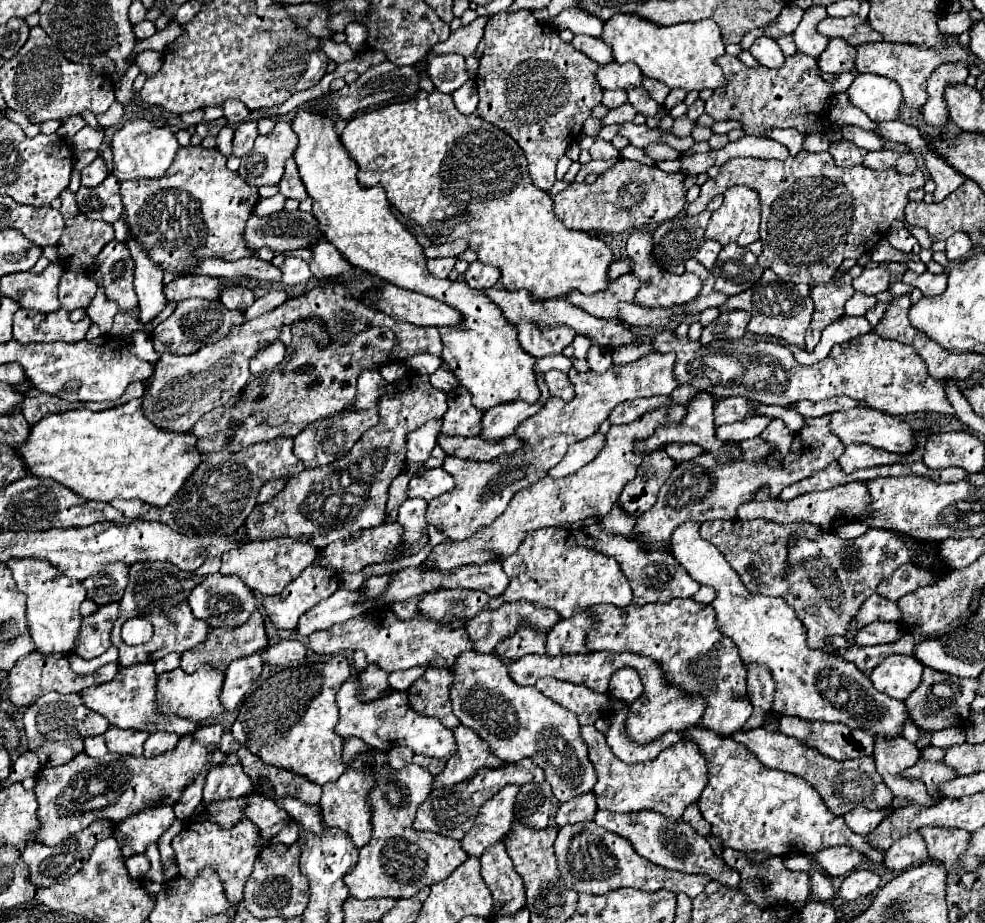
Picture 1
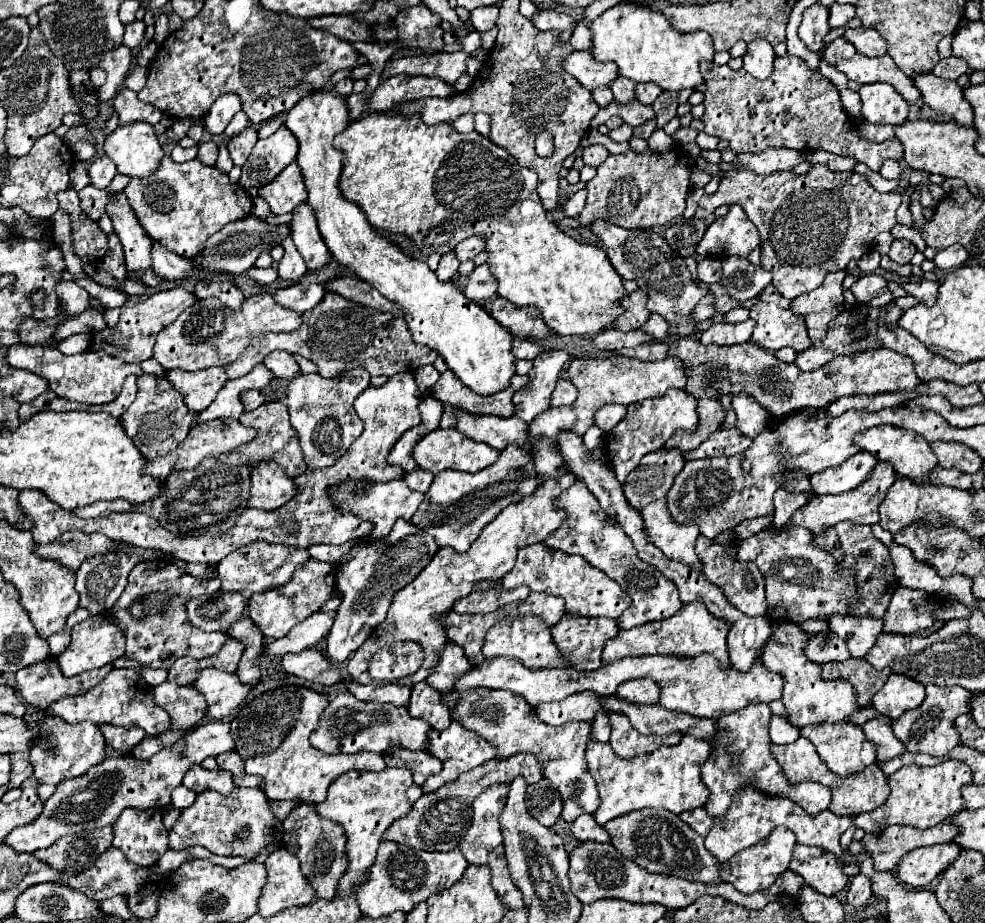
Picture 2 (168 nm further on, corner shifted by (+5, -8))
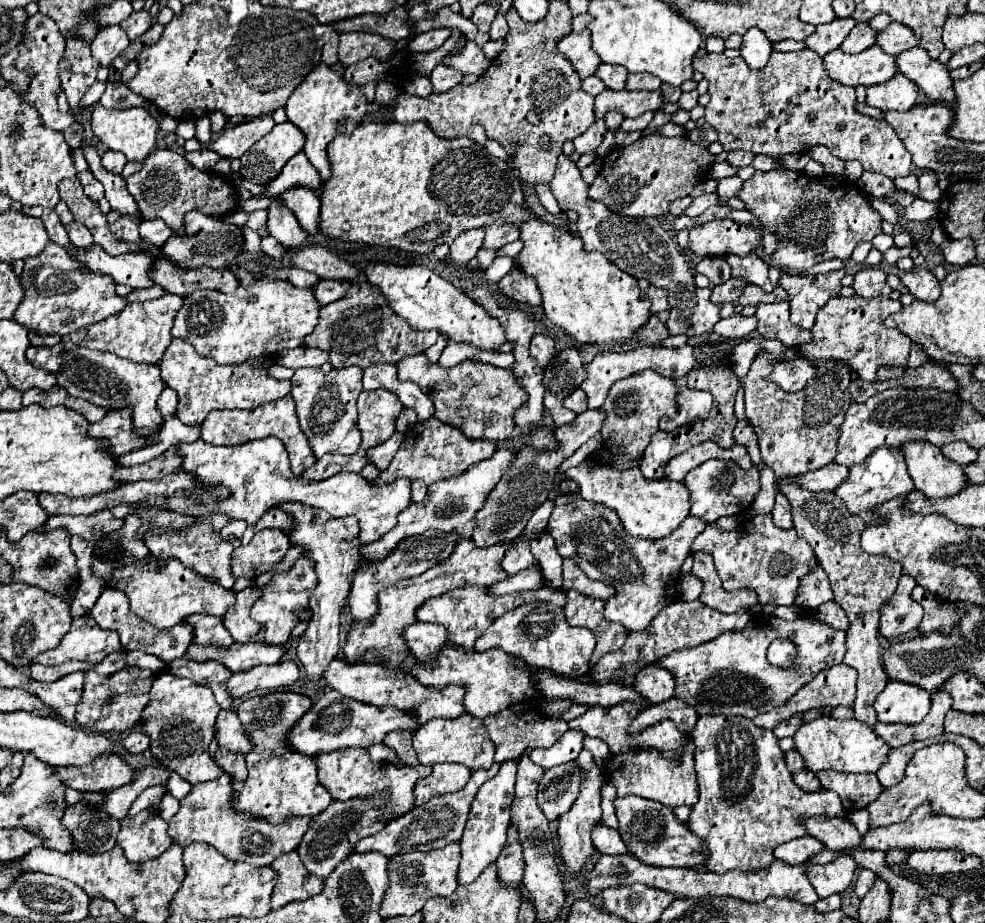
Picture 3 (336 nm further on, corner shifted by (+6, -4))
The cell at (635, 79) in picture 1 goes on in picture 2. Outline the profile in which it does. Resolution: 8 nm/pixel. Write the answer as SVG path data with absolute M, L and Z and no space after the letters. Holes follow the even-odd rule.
M573 50L569 58L563 60L563 68L573 74L587 90L607 86L617 78L617 66L613 62L597 62L589 52L583 50Z

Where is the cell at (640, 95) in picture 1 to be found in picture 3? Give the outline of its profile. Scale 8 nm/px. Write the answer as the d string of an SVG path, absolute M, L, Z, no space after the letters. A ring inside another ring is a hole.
M600 64L596 70L596 76L610 88L610 90L624 90L626 86L626 76L628 70L624 66L614 66L614 64Z

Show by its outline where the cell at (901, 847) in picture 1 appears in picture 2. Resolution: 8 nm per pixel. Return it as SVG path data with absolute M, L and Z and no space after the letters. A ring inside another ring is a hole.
M937 844L929 848L917 848L899 864L897 876L901 882L911 886L931 884L945 868L949 868L959 858L961 848L957 844Z

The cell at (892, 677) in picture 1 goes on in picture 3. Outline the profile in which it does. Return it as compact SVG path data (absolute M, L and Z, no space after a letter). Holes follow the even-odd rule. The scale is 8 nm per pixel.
M890 680L878 694L874 710L880 722L916 724L930 712L930 694L920 686Z

